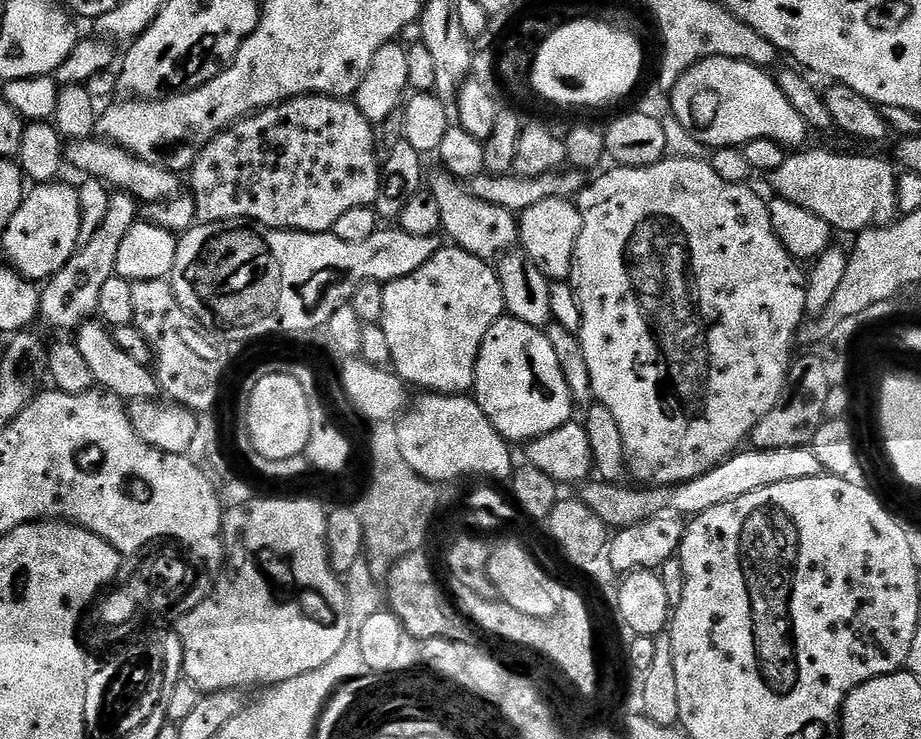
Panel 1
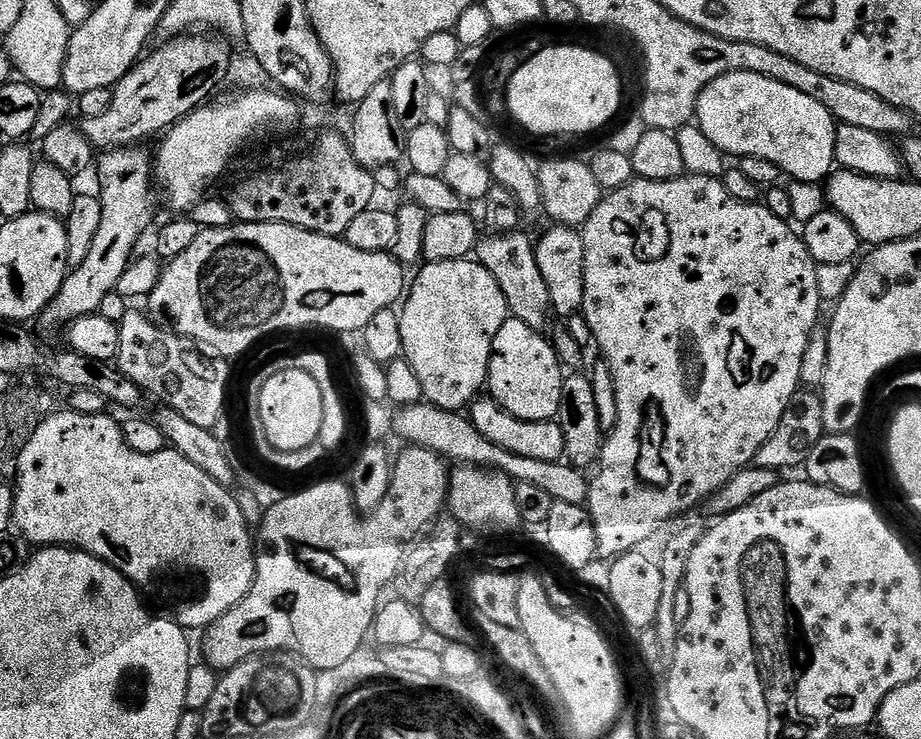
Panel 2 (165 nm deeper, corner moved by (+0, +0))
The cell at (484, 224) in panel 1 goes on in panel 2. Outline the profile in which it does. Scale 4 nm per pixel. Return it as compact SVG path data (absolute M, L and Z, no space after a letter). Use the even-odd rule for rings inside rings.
M524 230L486 236L488 237L485 240L484 237L477 239L475 259L479 260L482 266L486 266L486 270L490 270L490 274L494 274L502 294L506 294L511 319L526 322L526 326L543 333L544 327L548 324L548 316L553 315L553 310L550 290L546 290L546 282L538 270L538 258L533 237L528 237Z

